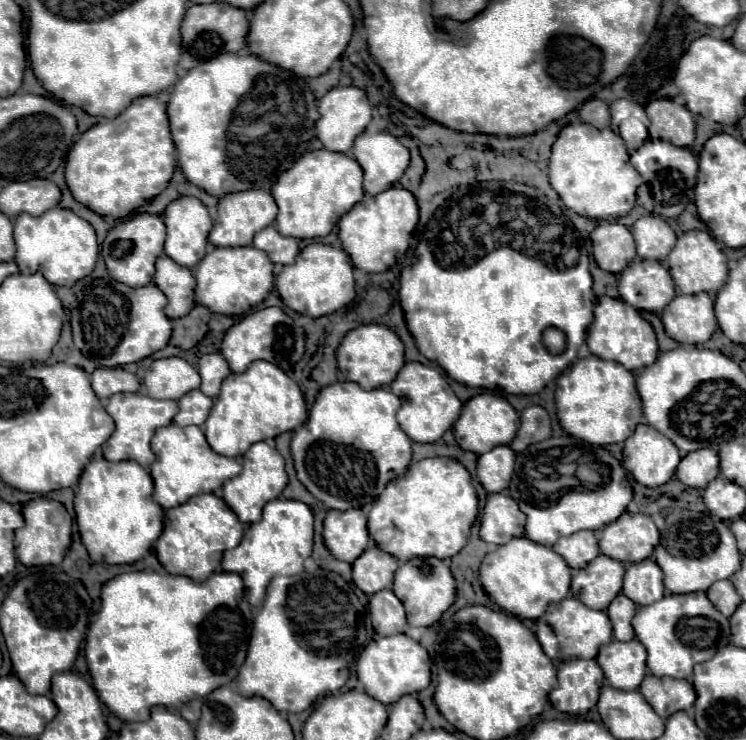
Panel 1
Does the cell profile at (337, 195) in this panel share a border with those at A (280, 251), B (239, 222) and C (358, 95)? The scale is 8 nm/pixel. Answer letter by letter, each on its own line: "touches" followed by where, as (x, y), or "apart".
A: touches (284, 235)
B: touches (276, 205)
C: touches (336, 151)

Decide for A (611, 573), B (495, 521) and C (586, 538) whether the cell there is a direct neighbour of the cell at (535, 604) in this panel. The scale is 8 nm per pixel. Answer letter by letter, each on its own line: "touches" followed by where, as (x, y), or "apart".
A: touches (570, 582)
B: touches (508, 541)
C: touches (561, 557)

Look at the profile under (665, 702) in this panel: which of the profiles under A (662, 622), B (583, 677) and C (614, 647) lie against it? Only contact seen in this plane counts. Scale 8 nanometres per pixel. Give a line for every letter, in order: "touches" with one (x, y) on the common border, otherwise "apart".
A: touches (668, 676)
B: apart
C: touches (642, 681)

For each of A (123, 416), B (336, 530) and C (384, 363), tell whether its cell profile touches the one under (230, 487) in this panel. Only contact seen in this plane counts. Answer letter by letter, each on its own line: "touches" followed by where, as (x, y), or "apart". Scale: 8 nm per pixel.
A: apart
B: apart
C: apart

